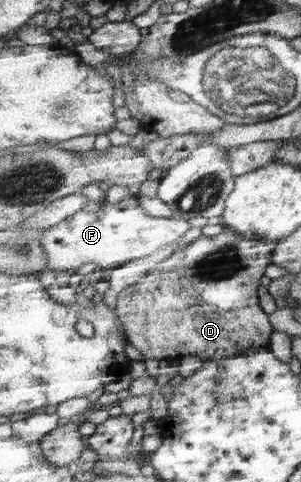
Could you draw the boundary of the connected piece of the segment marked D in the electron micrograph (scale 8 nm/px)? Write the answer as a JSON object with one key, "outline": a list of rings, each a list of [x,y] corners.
{"outline":[[[235,231],[221,232],[217,236],[199,236],[188,247],[165,259],[157,269],[139,281],[137,285],[125,289],[117,303],[117,313],[127,329],[130,344],[140,353],[140,360],[181,358],[195,355],[206,360],[220,360],[244,353],[249,348],[269,346],[274,332],[270,315],[265,313],[259,301],[259,287],[265,276],[265,267],[272,263],[273,250],[279,241],[247,239]]]}

